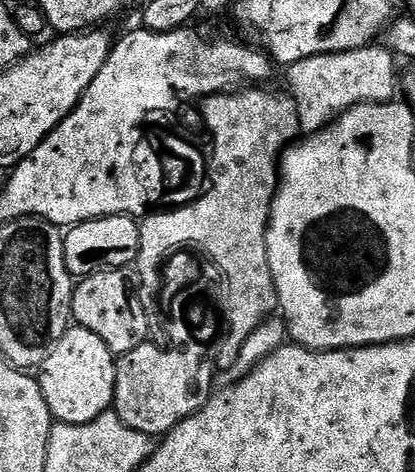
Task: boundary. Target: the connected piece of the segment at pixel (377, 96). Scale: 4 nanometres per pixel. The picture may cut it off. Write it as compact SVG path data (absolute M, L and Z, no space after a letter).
M372 44L345 53L317 54L287 68L289 93L297 109L299 128L304 134L315 134L339 114L359 103L390 102L397 93L399 79L395 77L394 54L386 46Z

